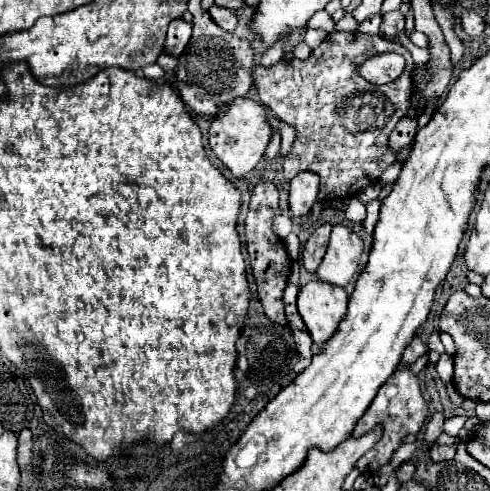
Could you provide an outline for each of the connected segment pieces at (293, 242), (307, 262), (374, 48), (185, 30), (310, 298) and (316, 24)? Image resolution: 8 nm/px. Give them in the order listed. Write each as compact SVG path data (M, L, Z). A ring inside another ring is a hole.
M291 232L291 234L283 240L283 244L285 244L285 250L289 252L291 260L297 260L297 258L299 258L299 238L297 238L297 234Z
M321 224L313 230L309 240L305 242L303 252L301 252L301 264L309 274L313 274L317 266L321 264L327 244L329 244L329 234L331 234L331 224Z
M333 32L325 42L321 42L319 48L313 50L313 54L307 60L279 60L271 68L255 66L253 68L253 80L259 92L261 104L265 104L281 122L287 122L295 128L297 136L293 140L293 146L283 162L283 174L285 178L293 178L299 172L317 172L321 176L321 192L319 200L337 200L355 196L361 188L375 184L379 176L393 166L395 162L405 162L411 148L405 146L401 150L389 148L389 134L393 132L395 124L403 118L415 118L413 116L413 58L407 48L395 42L387 42L379 36L363 36L361 32ZM369 52L399 52L405 60L405 72L391 84L385 86L373 86L365 82L357 74L357 66L369 58Z
M181 18L173 20L173 22L169 24L169 30L167 30L167 42L165 42L169 54L179 56L179 54L185 50L189 38L191 38L191 24L185 22L185 20L181 20Z
M315 280L301 288L297 306L313 344L323 346L339 330L339 322L347 314L347 294L339 286Z
M325 10L313 14L313 18L311 18L309 24L307 24L307 28L313 28L313 30L325 30L325 32L333 32L333 26L335 26L335 22L331 20L331 16L329 16Z

